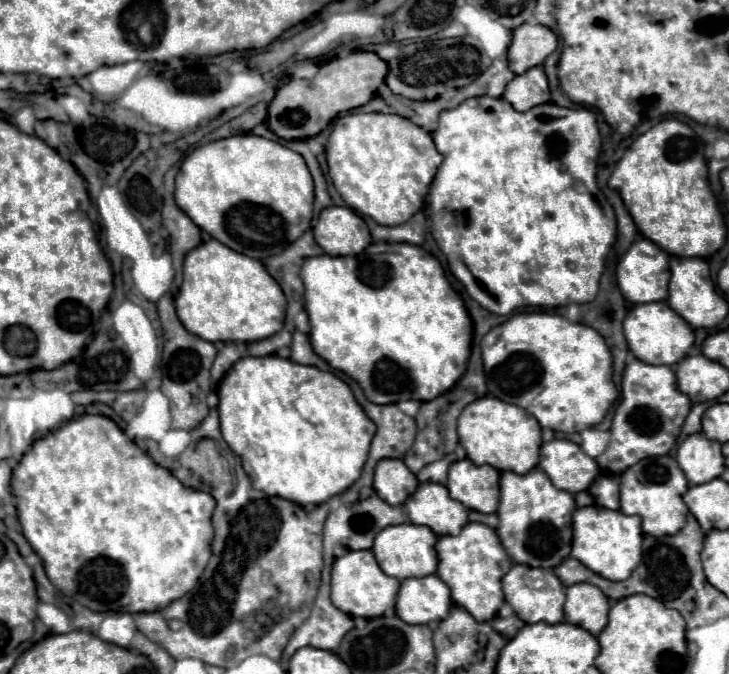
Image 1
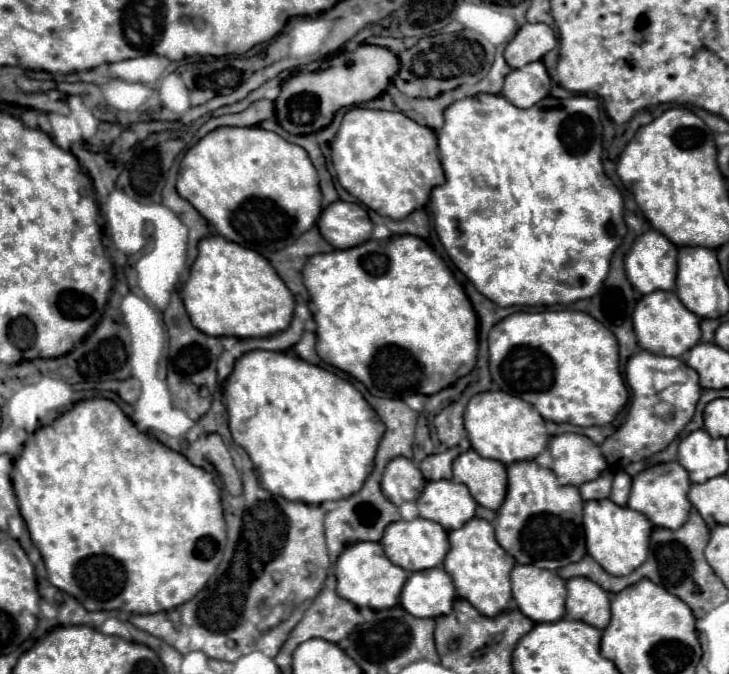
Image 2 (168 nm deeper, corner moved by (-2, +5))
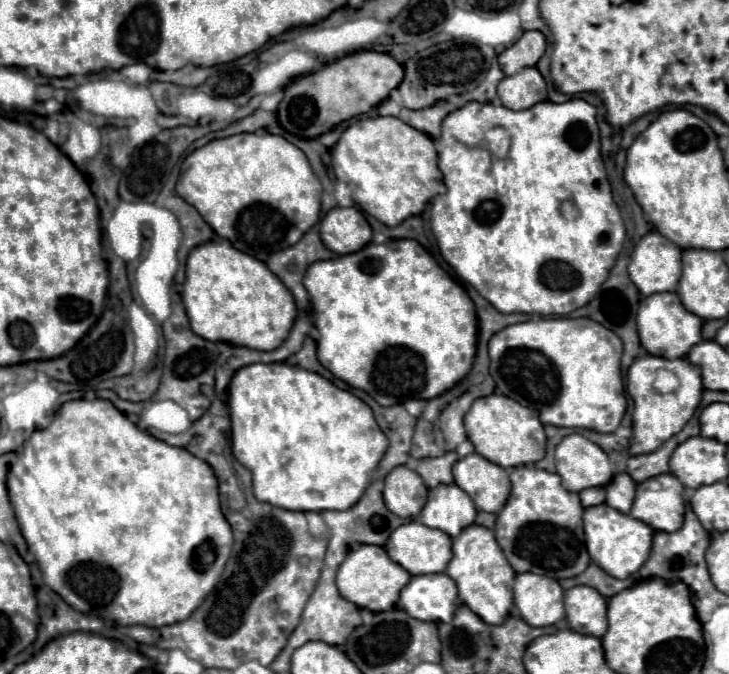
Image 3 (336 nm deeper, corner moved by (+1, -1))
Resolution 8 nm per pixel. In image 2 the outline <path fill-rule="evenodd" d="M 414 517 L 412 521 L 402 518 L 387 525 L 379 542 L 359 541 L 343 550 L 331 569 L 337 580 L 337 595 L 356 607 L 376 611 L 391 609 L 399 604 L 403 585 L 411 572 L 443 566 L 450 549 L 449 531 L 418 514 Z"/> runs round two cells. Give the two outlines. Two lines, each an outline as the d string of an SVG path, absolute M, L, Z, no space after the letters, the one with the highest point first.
M418 514L414 517L412 521L405 521L406 518L402 518L386 526L383 537L379 541L385 549L386 557L389 557L394 565L402 567L409 573L443 566L444 558L450 549L449 531L442 528L439 523L423 519Z
M359 541L346 547L338 556L331 573L336 576L337 595L356 607L368 607L376 611L391 609L399 604L403 585L410 574L386 557L380 542L371 541Z

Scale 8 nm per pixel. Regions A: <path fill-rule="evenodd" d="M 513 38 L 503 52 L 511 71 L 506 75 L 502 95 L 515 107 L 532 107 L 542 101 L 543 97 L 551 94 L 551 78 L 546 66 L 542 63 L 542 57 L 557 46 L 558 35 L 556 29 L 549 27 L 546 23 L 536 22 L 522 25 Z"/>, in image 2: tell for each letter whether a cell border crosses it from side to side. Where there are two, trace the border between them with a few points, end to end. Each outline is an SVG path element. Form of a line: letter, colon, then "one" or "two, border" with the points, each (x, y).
A: two, border (541, 60), (533, 60), (511, 69)

